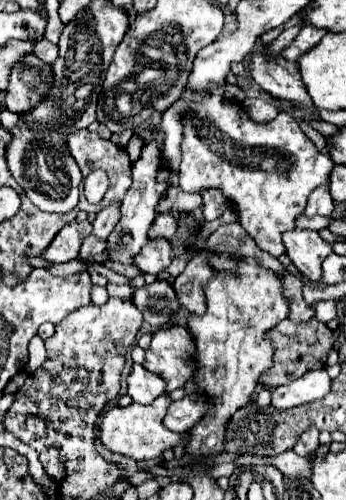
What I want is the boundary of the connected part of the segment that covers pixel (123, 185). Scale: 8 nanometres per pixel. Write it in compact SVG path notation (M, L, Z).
M80 130L68 138L70 154L76 158L82 174L102 168L110 176L110 188L102 206L112 200L122 200L132 184L132 162L128 152L110 140L102 140L96 132Z

